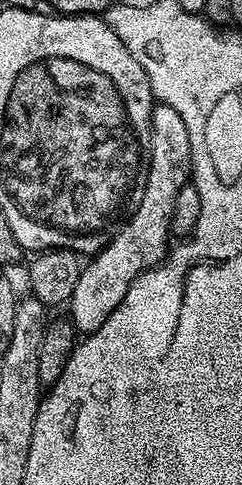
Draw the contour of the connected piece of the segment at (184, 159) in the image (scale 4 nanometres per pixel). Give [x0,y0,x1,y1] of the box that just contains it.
[75,103,193,303]

